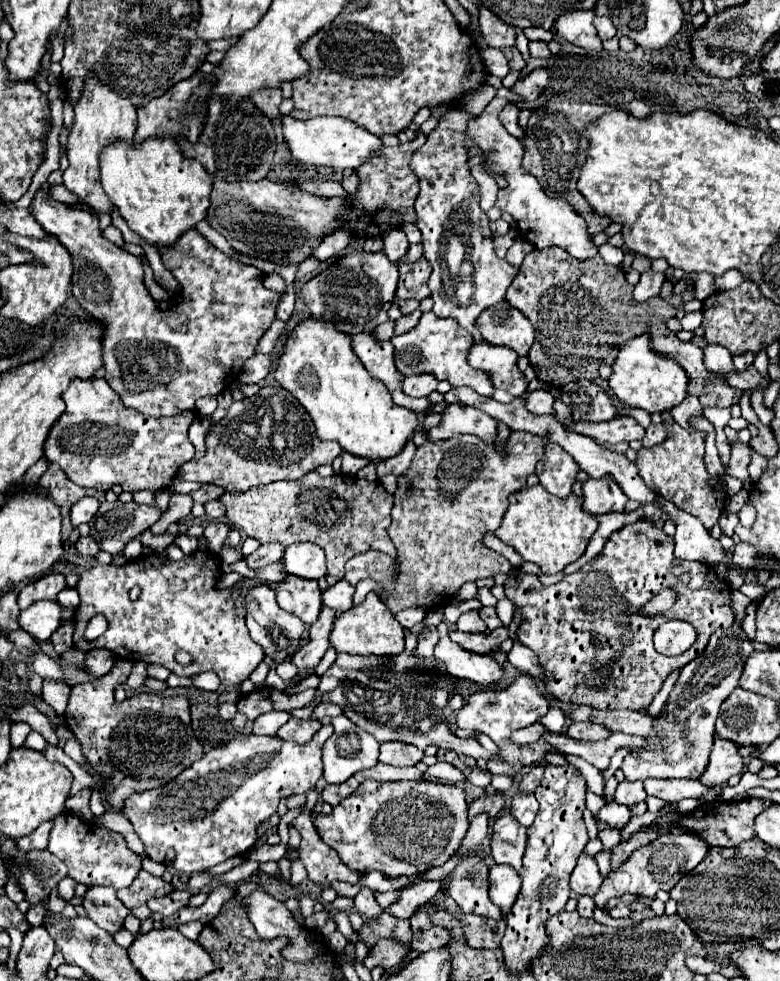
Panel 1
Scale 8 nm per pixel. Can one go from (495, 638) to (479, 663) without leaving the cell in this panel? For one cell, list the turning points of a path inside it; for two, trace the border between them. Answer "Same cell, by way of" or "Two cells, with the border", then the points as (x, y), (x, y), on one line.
Two cells, with the border (452, 627), (449, 633), (450, 638), (456, 644), (459, 644), (459, 647), (470, 652), (477, 652), (478, 654), (492, 654)

